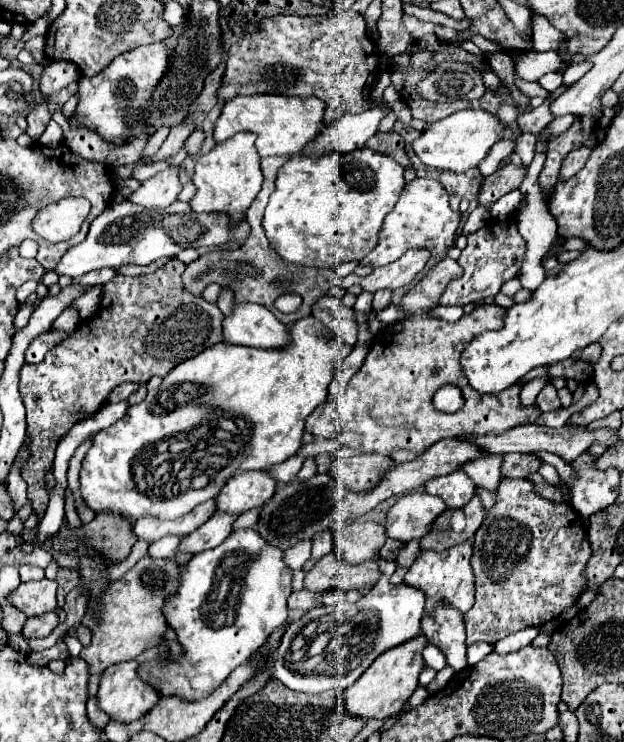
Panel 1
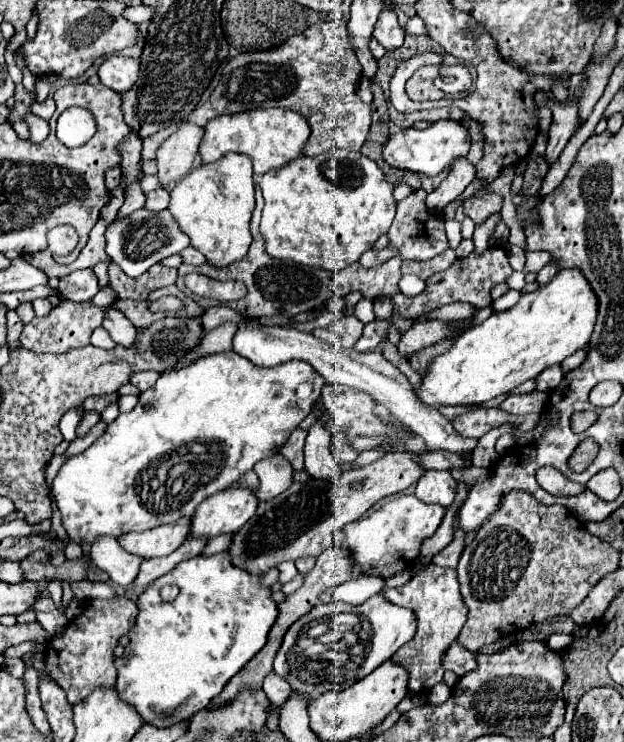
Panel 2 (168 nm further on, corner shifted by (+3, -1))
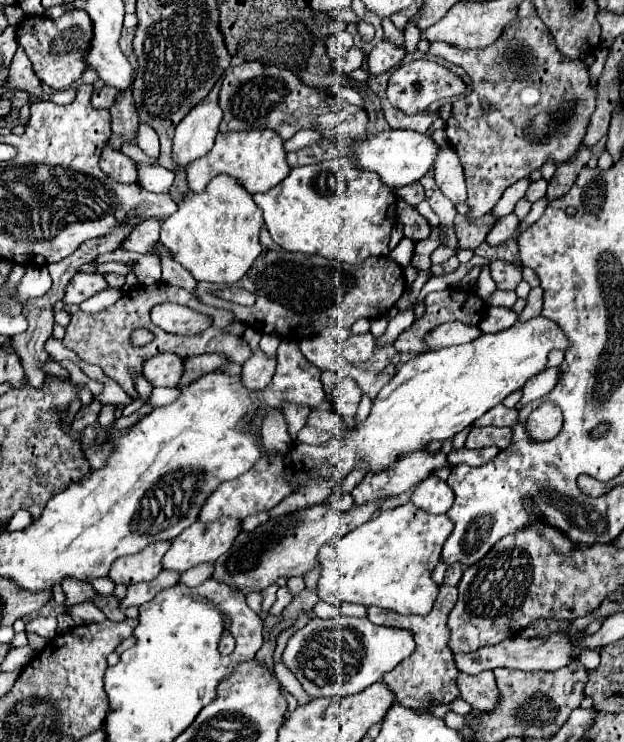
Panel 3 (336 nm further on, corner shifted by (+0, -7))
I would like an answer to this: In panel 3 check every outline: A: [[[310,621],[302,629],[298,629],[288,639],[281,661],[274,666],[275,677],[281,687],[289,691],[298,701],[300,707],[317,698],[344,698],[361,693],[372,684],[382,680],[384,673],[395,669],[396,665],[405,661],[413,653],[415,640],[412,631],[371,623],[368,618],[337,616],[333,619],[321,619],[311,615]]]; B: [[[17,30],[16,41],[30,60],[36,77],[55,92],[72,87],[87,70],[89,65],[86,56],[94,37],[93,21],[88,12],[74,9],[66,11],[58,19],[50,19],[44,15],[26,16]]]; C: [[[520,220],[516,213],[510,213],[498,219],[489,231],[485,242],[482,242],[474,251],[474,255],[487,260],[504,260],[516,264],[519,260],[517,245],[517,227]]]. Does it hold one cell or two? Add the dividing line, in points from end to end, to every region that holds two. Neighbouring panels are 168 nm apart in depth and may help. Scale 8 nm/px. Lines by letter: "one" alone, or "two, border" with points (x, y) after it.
A: two, border (279, 661), (290, 671), (301, 688), (311, 698)
B: one
C: two, border (516, 233), (496, 246), (491, 246), (485, 242)

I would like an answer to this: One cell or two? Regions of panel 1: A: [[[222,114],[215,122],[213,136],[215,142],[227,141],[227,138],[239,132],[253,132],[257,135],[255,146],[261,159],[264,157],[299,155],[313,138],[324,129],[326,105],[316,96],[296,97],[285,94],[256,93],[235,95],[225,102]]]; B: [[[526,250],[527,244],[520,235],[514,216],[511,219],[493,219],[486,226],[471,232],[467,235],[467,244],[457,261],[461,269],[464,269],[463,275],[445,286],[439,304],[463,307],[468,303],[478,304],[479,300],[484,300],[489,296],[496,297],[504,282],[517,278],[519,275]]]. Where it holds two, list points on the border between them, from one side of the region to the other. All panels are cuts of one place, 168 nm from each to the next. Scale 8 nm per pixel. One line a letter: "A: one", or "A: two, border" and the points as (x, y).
A: one
B: one

